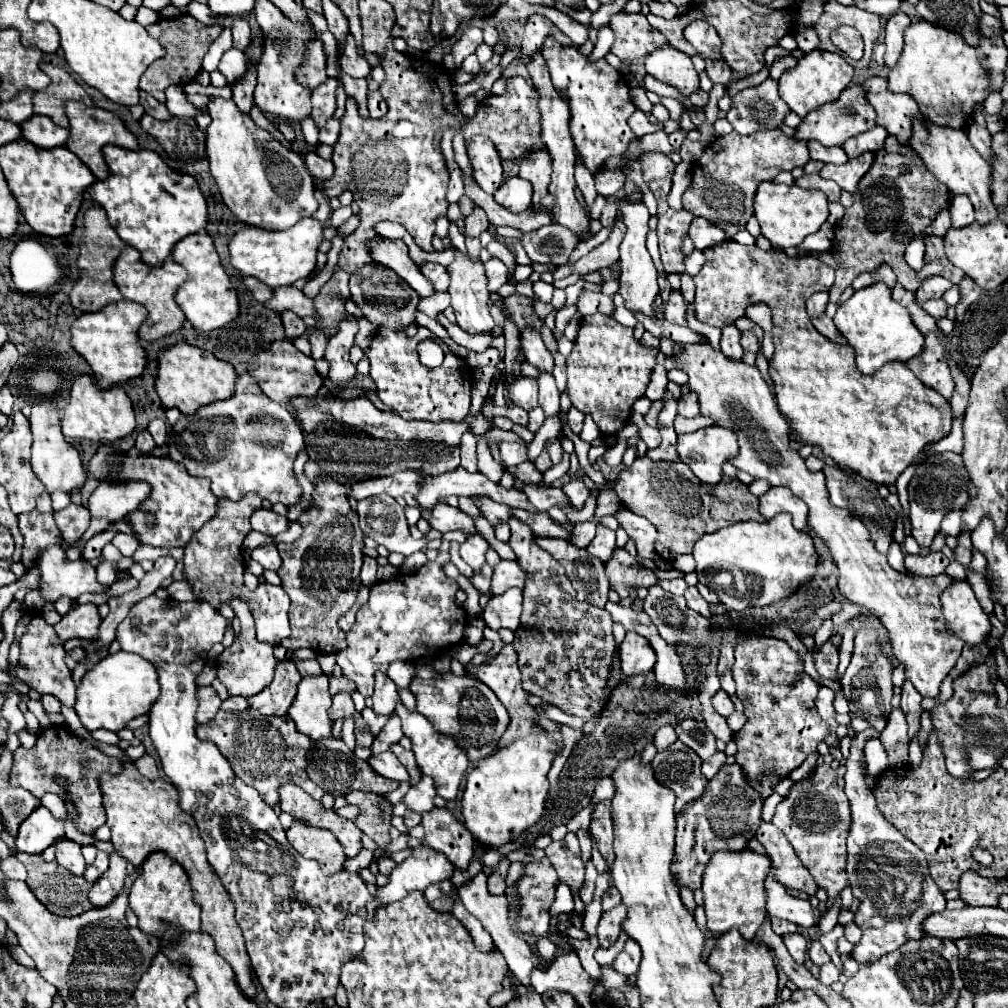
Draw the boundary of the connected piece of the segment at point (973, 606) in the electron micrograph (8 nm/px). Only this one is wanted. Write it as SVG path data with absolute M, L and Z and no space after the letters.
M953 581L947 591L943 591L941 609L947 631L963 639L965 645L977 647L989 637L989 615L983 613L967 581Z

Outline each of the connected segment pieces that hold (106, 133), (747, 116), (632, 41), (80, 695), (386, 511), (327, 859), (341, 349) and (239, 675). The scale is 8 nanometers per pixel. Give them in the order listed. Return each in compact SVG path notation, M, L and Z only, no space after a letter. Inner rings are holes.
M75 101L75 103L67 103L67 119L69 119L67 149L73 151L91 169L91 173L97 179L107 179L107 173L109 173L107 165L103 161L103 153L101 153L103 145L113 143L113 145L119 145L119 147L125 147L125 149L139 149L135 135L111 111L105 111L105 109L99 109L99 107L87 107L87 105Z
M769 77L759 87L743 89L733 97L727 121L739 135L753 135L755 131L777 129L789 111L779 97L777 81Z
M615 13L609 25L615 33L613 55L619 59L639 59L669 43L659 29L649 25L643 13Z
M117 651L101 659L95 669L85 673L81 685L77 687L75 711L87 731L107 729L115 733L131 719L149 713L155 699L159 699L159 677L155 667L141 655Z
M387 493L359 501L357 513L363 533L387 547L391 553L411 555L413 551L421 551L427 545L427 541L415 541L409 535L403 507Z
M293 821L291 829L287 831L287 839L303 857L315 859L327 877L343 869L345 853L335 835L331 835L331 831L315 829L301 821Z
M347 317L339 323L339 333L331 337L325 359L329 361L329 379L333 387L345 387L357 379L355 365L349 361L349 349L353 345L353 337L357 333L357 319Z
M235 599L231 603L235 615L239 617L241 621L241 629L239 629L239 635L235 637L233 645L223 649L223 653L219 655L217 659L217 677L219 681L227 687L229 695L241 695L241 697L251 697L259 691L263 691L263 687L267 687L267 683L271 683L273 679L273 671L275 671L275 665L277 665L277 659L273 657L273 645L269 643L261 643L257 641L255 637L255 625L253 625L253 617L249 613L249 607L247 603L243 603L241 599Z

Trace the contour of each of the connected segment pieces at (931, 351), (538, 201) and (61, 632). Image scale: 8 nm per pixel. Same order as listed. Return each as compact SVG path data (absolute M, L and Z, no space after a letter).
M931 333L925 337L925 351L907 361L907 367L921 379L927 387L939 391L945 399L953 395L953 377L949 365L943 357L943 345L939 343L939 335Z
M547 149L543 151L531 151L531 155L525 155L519 165L519 177L527 179L533 185L533 205L535 207L547 207L551 209L555 197L547 191L549 177L551 175L551 155Z
M93 603L87 605L75 605L57 625L55 631L61 641L69 639L85 639L85 641L95 641L97 631L99 631L99 609Z

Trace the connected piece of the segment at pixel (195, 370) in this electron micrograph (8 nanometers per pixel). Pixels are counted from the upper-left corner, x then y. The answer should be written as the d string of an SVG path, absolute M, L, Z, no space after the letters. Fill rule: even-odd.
M187 343L171 345L157 355L157 371L155 371L155 391L165 409L177 407L183 415L193 415L197 407L207 405L217 399L227 399L233 395L237 373L233 365L219 361L211 351L191 347Z

